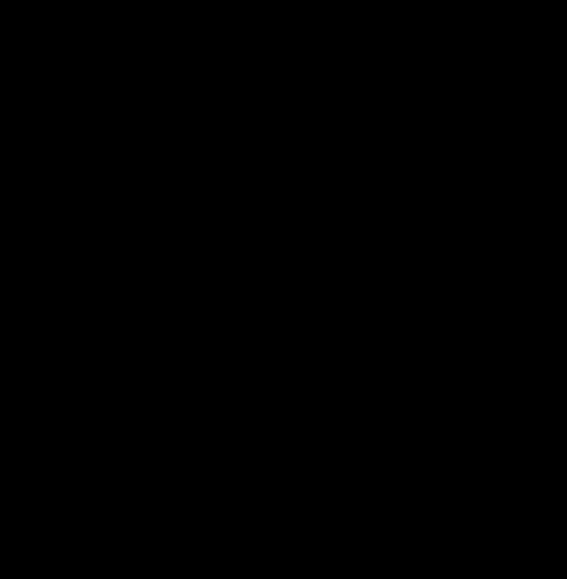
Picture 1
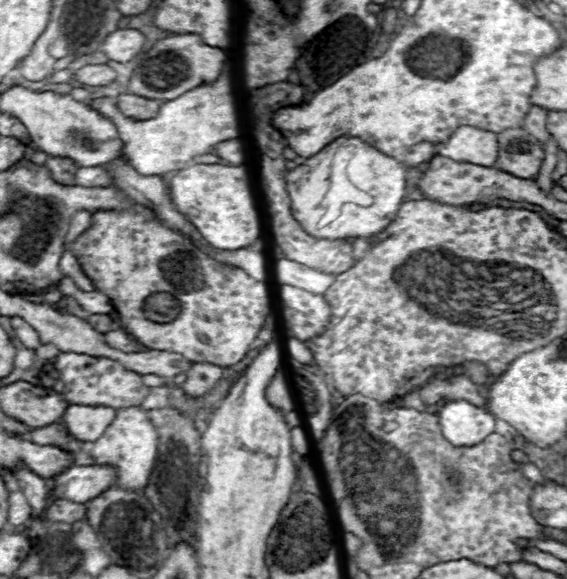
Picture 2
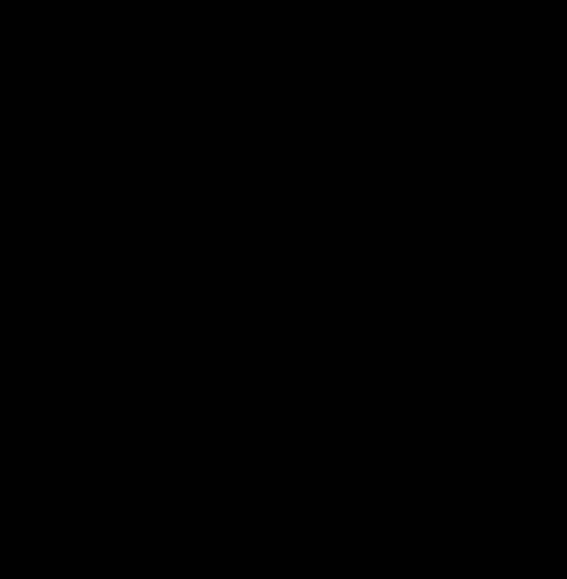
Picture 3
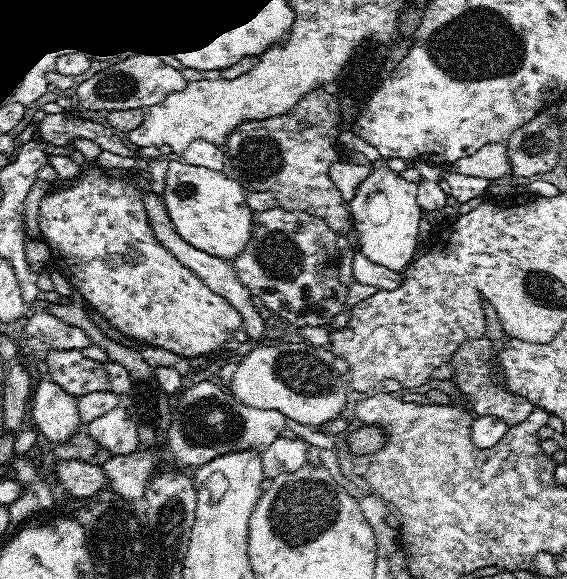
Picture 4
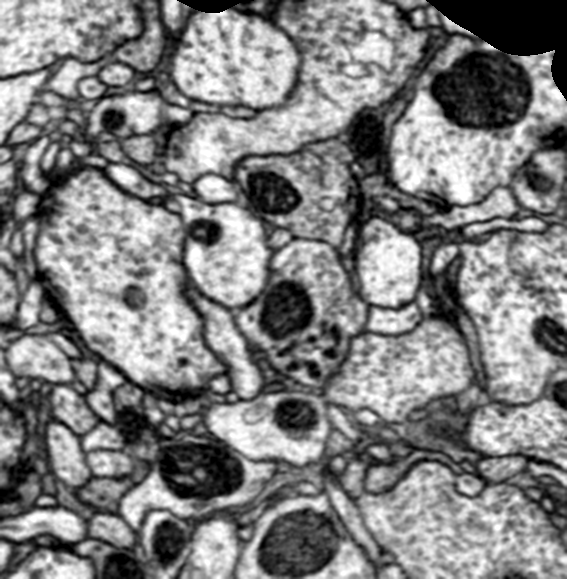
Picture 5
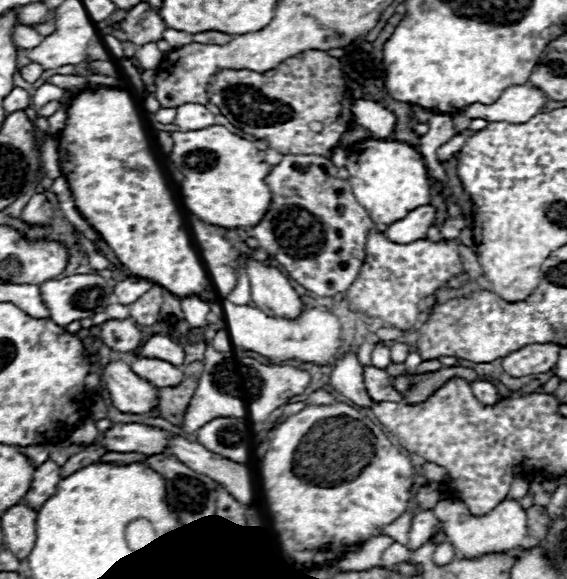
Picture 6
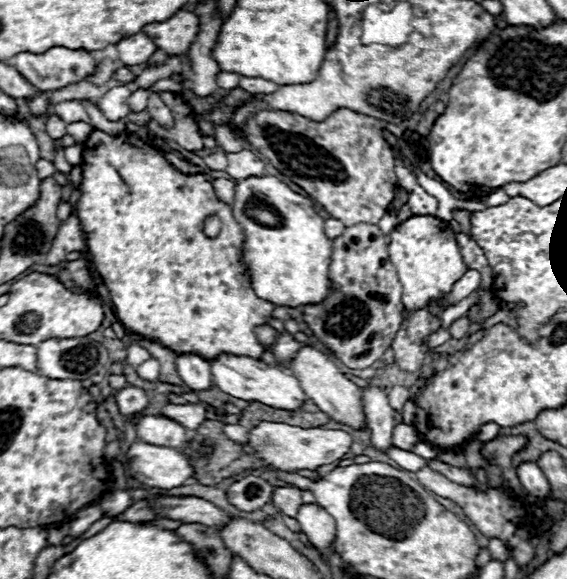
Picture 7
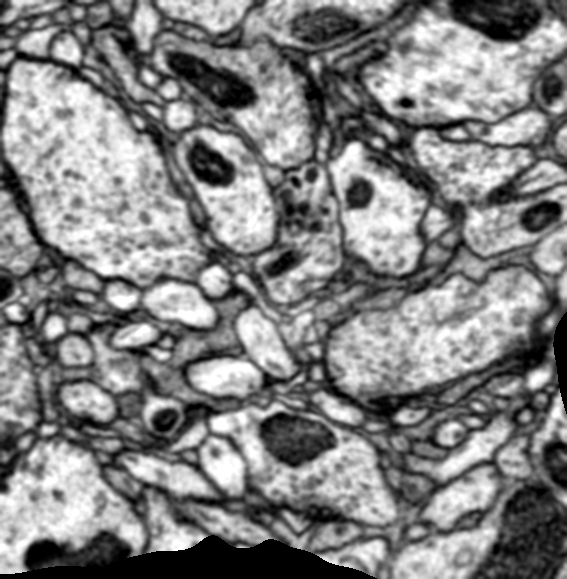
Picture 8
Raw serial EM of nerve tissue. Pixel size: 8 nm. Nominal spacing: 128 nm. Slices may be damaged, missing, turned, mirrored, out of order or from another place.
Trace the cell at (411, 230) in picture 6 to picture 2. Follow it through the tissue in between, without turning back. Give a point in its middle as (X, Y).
(285, 272)

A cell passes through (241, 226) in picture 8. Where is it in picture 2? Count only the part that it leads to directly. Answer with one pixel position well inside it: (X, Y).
(225, 201)

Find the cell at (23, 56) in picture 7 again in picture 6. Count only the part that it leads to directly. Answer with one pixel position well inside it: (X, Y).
(35, 13)

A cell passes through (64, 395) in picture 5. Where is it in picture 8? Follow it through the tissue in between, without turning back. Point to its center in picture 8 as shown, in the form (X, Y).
(55, 326)

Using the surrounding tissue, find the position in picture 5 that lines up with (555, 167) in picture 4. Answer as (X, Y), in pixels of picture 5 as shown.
(551, 207)

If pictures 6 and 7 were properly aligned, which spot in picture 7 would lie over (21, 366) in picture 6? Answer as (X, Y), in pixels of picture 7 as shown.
(24, 435)

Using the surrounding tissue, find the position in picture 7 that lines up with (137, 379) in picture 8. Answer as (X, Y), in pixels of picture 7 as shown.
(227, 449)

